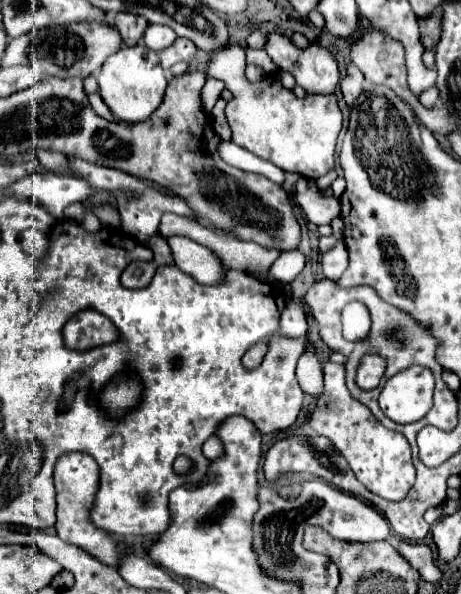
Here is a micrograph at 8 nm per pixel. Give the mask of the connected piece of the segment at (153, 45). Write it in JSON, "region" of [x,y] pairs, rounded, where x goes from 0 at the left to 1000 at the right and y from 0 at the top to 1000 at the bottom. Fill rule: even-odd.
{"region":[[[321,42],[321,52],[312,52],[312,72],[334,86],[351,86],[369,79],[377,66],[382,66],[382,56],[356,42]]]}

